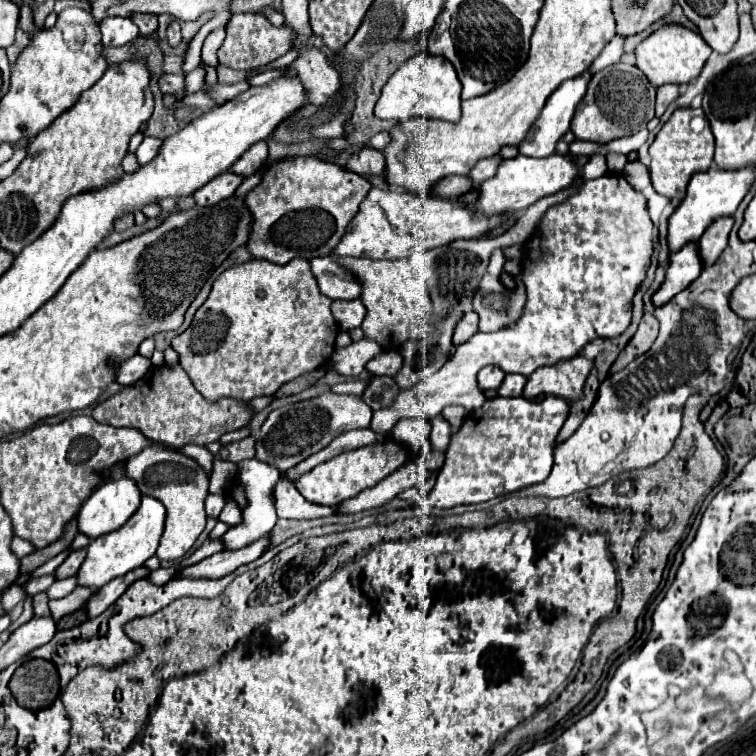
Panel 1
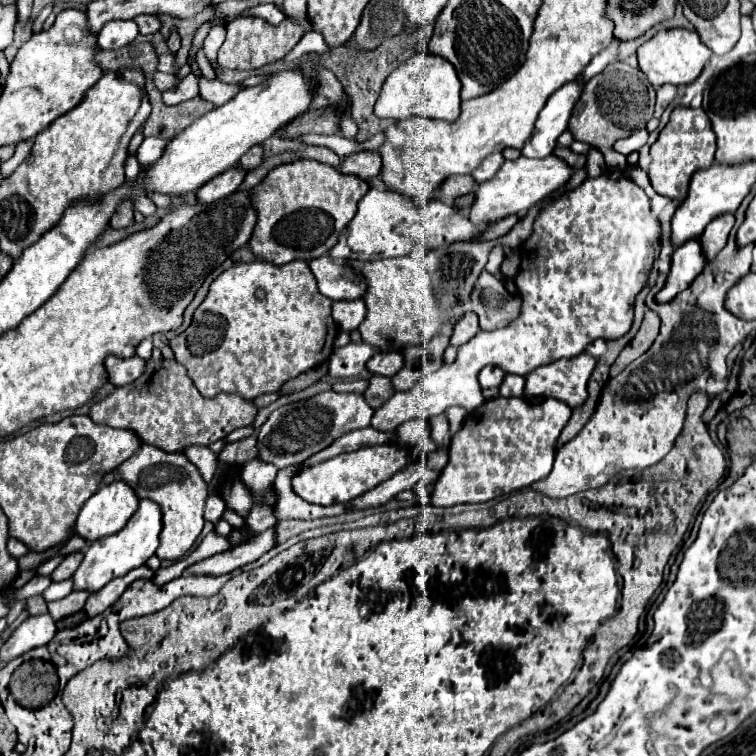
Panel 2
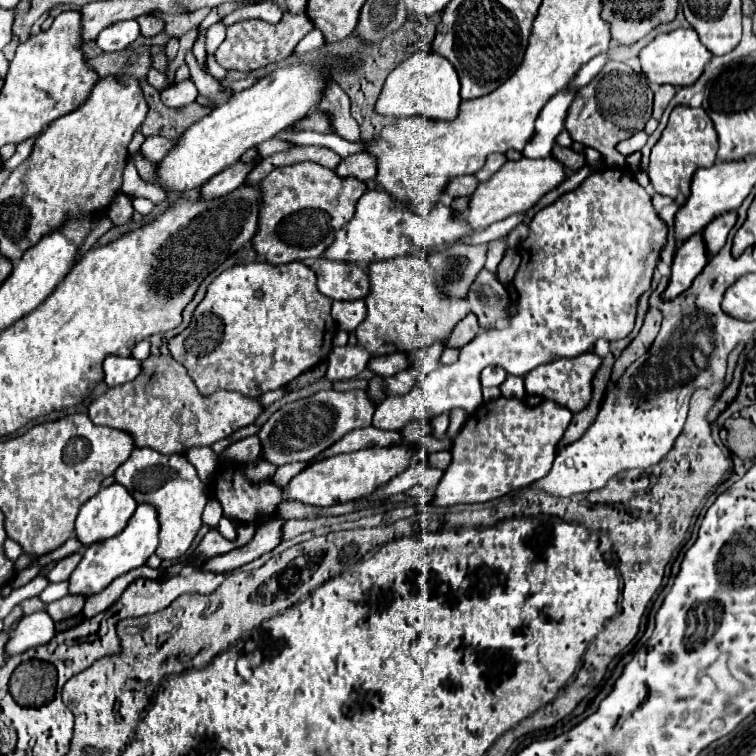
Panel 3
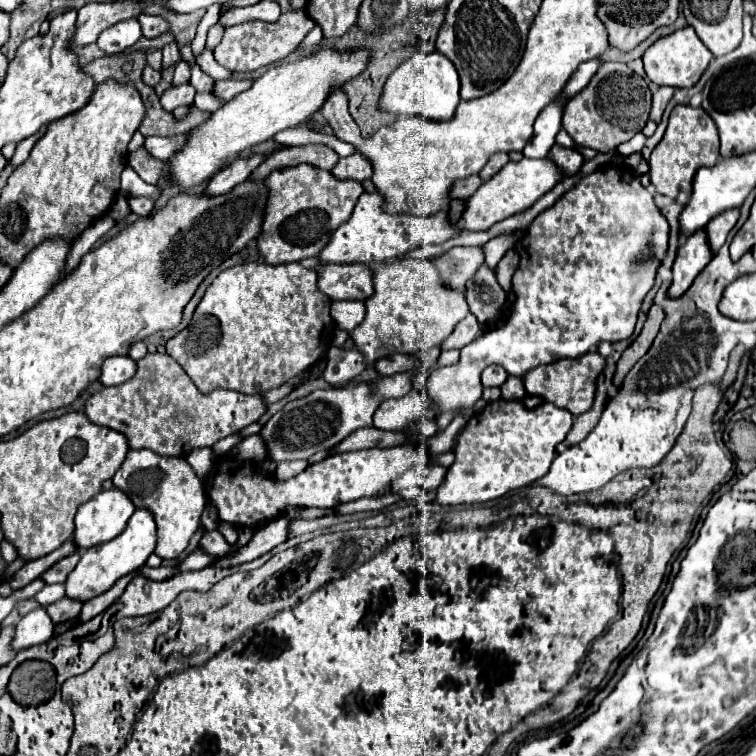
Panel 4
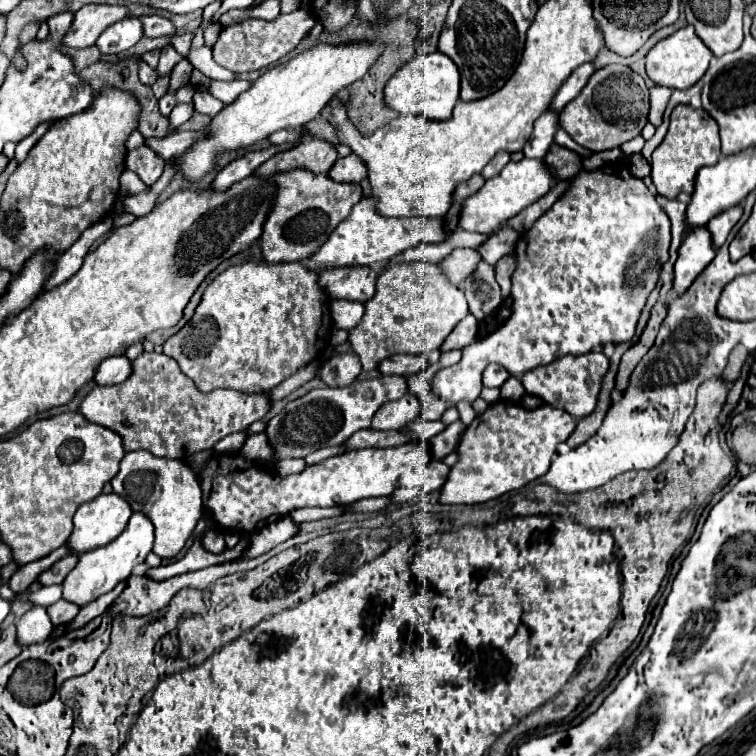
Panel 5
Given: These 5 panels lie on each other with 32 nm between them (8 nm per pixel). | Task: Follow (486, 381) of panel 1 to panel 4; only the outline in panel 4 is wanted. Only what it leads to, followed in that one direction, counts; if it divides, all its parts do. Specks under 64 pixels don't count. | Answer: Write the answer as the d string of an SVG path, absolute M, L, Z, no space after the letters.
M488 366L482 372L482 384L484 386L502 386L508 378L508 372L502 366Z

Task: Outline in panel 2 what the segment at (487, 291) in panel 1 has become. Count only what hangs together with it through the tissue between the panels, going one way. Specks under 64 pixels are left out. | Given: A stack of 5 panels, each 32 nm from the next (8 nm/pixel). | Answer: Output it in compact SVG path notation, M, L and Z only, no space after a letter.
M484 272L472 290L472 312L480 318L482 330L498 330L508 326L520 314L522 296L510 294L502 280Z

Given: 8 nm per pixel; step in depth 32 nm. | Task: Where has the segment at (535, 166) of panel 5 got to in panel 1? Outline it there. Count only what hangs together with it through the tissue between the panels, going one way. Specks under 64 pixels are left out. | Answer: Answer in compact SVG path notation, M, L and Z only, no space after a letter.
M518 154L516 158L502 160L500 168L496 170L496 176L480 184L480 198L476 202L476 210L480 214L524 210L548 194L556 194L558 190L570 188L572 182L578 178L578 174L580 174L580 166L574 156L552 154L548 158L530 158L530 156Z

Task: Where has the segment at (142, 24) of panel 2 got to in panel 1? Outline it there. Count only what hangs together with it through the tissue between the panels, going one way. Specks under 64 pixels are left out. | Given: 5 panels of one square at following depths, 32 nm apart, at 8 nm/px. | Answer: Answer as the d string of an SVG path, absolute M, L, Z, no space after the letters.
M136 12L136 14L132 14L130 18L132 18L134 24L140 28L140 34L142 34L142 36L148 36L148 34L156 32L156 28L158 28L158 16Z

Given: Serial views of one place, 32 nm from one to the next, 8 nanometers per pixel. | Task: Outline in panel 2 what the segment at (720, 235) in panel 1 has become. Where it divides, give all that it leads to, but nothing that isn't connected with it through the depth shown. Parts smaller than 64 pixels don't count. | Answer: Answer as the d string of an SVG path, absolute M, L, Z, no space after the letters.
M718 216L716 220L712 220L712 224L708 224L708 228L704 230L704 234L700 236L700 244L702 244L702 254L706 256L708 262L712 262L716 258L716 254L726 246L728 234L734 226L734 216Z

